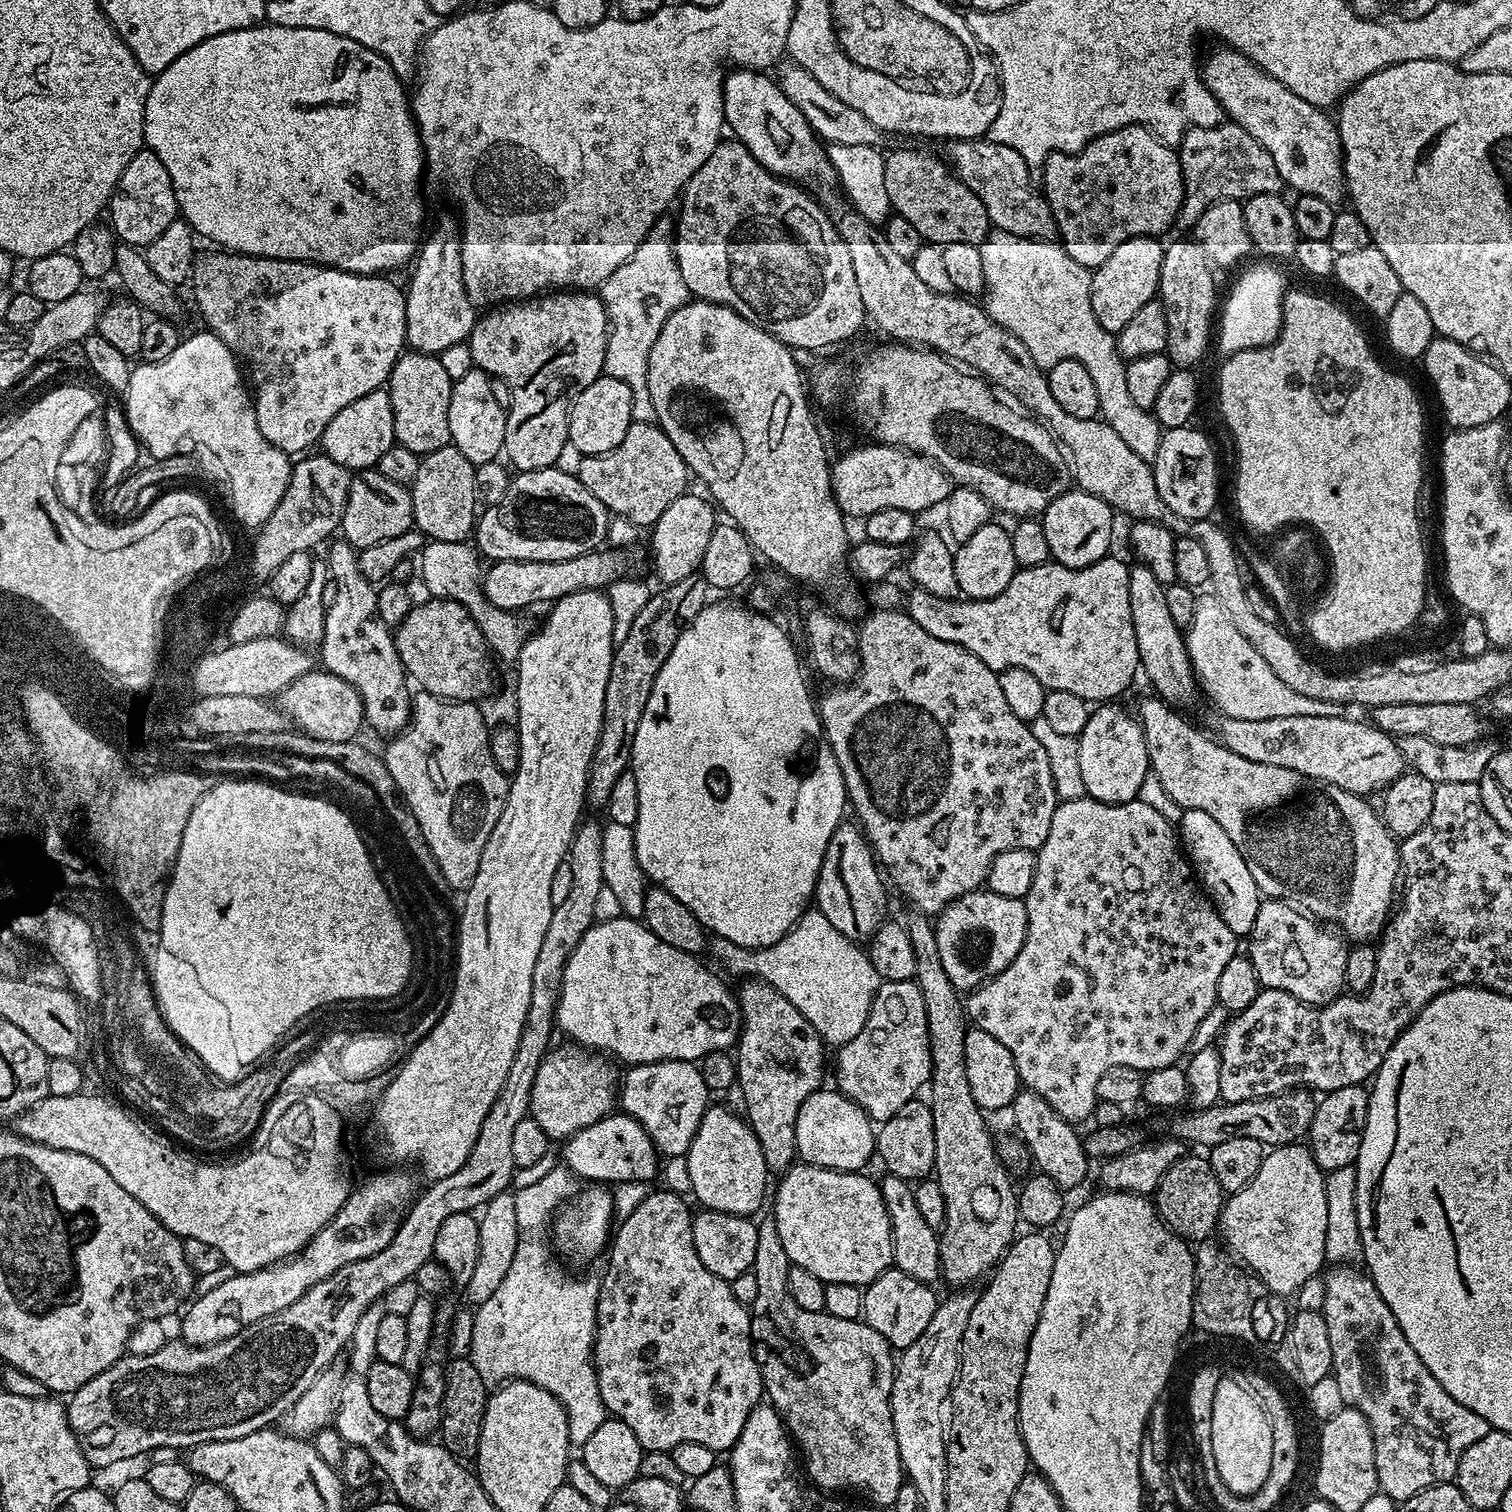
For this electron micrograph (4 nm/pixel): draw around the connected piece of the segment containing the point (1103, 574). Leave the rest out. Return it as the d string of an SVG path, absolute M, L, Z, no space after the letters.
M1109 554L1085 568L1067 568L1055 562L1021 568L1010 578L1010 586L989 600L943 600L913 587L906 596L906 611L926 634L970 650L998 674L1007 668L1025 668L1042 682L1045 690L1066 690L1089 702L1112 702L1141 671L1134 618L1130 618L1130 568L1114 556Z

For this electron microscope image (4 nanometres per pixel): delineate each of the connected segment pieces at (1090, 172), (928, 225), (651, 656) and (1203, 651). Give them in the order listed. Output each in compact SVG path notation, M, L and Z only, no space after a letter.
M1143 124L1122 126L1118 130L1102 134L1097 140L1091 140L1086 147L1081 148L1078 152L1050 152L1047 158L1044 159L1044 167L1042 169L1042 194L1047 198L1050 210L1054 214L1058 240L1059 243L1063 244L1066 254L1070 254L1070 258L1074 258L1074 262L1094 270L1098 266L1102 266L1102 262L1106 262L1106 258L1110 258L1110 254L1114 254L1114 250L1118 250L1118 246L1122 246L1122 242L1126 242L1130 238L1138 238L1139 236L1160 238L1163 237L1162 234L1168 227L1173 227L1176 224L1176 215L1180 212L1182 198L1184 197L1184 179L1182 178L1180 154L1173 145L1165 144L1164 141L1159 140Z
M896 148L885 155L886 194L890 197L893 213L906 218L918 230L922 240L929 244L943 246L950 242L966 242L979 245L990 231L986 206L978 202L978 194L974 194L970 186L961 182L955 171L941 157L940 160L934 153L923 152L920 148Z
M699 574L682 578L682 582L674 582L659 590L661 592L653 591L649 595L646 606L642 606L638 618L634 618L634 626L630 626L626 638L618 641L612 653L610 679L606 681L602 734L598 738L598 746L588 771L586 800L591 807L593 804L603 809L610 798L614 782L618 782L622 773L629 771L632 739L638 730L642 710L646 710L650 690L654 690L654 678L658 678L662 662L670 658L670 650L674 650L674 642L678 642L680 631L704 609L710 595L708 583Z
M1215 594L1197 595L1194 618L1186 630L1188 657L1199 687L1217 704L1223 715L1239 720L1258 718L1286 718L1287 716L1339 716L1341 705L1306 698L1298 690L1290 690L1270 666L1266 666L1262 654L1238 634L1234 622L1226 614L1222 602Z

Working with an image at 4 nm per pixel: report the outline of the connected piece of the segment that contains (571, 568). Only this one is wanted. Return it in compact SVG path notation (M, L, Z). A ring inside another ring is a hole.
M608 546L603 550L587 552L578 558L566 558L558 562L494 560L482 572L484 596L502 610L519 613L521 610L528 610L526 608L531 604L548 606L575 592L604 590L609 584L629 575L628 560L623 554L621 549Z

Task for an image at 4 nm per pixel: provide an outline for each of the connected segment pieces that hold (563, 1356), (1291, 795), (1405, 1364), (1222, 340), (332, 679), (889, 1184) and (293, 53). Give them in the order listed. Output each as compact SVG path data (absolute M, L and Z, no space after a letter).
M563 1166L552 1168L549 1172L542 1173L537 1180L532 1180L529 1184L522 1185L518 1190L515 1189L514 1215L516 1215L518 1221L518 1246L514 1250L514 1262L510 1262L510 1270L506 1270L506 1278L502 1278L502 1283L498 1285L498 1290L494 1290L494 1294L490 1294L490 1298L486 1298L486 1302L482 1302L475 1309L474 1351L471 1353L470 1359L474 1370L478 1370L478 1374L482 1374L484 1383L489 1386L499 1386L509 1380L525 1380L526 1382L534 1382L534 1386L542 1386L542 1390L550 1390L550 1394L554 1394L554 1398L558 1398L558 1402L562 1402L562 1406L566 1410L568 1433L572 1439L572 1444L583 1446L586 1438L594 1435L594 1430L598 1430L598 1426L602 1426L602 1422L609 1419L610 1416L608 1409L604 1406L602 1394L598 1390L598 1374L596 1373L596 1365L592 1359L592 1347L596 1345L596 1303L600 1297L600 1280L596 1278L594 1280L564 1280L563 1274L556 1272L554 1265L548 1264L550 1225L553 1223L554 1213L561 1205L571 1200L577 1191L577 1177L572 1175L572 1171L569 1168Z
M1159 698L1151 699L1141 702L1138 719L1146 738L1151 775L1156 776L1158 782L1162 782L1166 794L1170 794L1170 798L1174 798L1174 802L1178 802L1180 808L1206 810L1206 814L1210 814L1210 818L1218 821L1222 830L1226 830L1227 836L1234 841L1234 846L1238 846L1238 854L1242 854L1242 858L1246 858L1246 866L1250 866L1250 874L1254 874L1254 882L1259 886L1265 897L1273 900L1284 900L1288 904L1303 910L1317 921L1328 926L1335 926L1349 941L1375 941L1383 933L1384 926L1390 919L1390 913L1394 908L1394 897L1398 892L1398 877L1402 872L1397 837L1389 832L1379 811L1375 807L1371 808L1365 797L1350 794L1333 784L1322 784L1319 780L1312 780L1308 776L1298 774L1298 770L1286 770L1286 766L1266 766L1266 762L1250 762L1250 758L1242 758L1242 754L1234 754L1234 750L1230 750L1225 744L1221 744L1219 739L1213 738L1211 735L1208 737L1206 733L1199 732L1186 717L1179 716L1176 713L1179 711L1173 705L1166 704Z
M1356 1266L1332 1269L1322 1283L1332 1370L1345 1405L1357 1408L1370 1422L1379 1491L1403 1502L1433 1484L1455 1481L1462 1454L1490 1431L1486 1418L1478 1418L1474 1410L1454 1402L1438 1378L1422 1366L1422 1358L1406 1342L1402 1326L1398 1326L1367 1271Z
M1260 262L1248 267L1234 282L1218 316L1216 346L1229 356L1246 349L1263 348L1280 336L1283 328L1284 298L1288 290L1277 265Z
M313 670L302 674L290 686L278 693L278 707L299 731L326 742L355 740L365 727L362 698L350 682L338 678L332 672Z
M885 1175L885 1180L879 1181L880 1193L886 1202L886 1210L888 1217L892 1223L892 1262L895 1268L902 1270L906 1274L910 1274L910 1278L918 1278L918 1282L932 1286L935 1280L941 1279L940 1270L940 1238L937 1229L931 1228L926 1222L926 1218L922 1218L922 1213L918 1211L918 1205L914 1202L914 1194L912 1193L913 1185L909 1181L898 1178L897 1176Z
M264 22L255 28L243 28L226 34L214 34L214 38L206 38L206 42L198 42L198 46L186 50L186 54L174 58L174 62L170 62L170 66L166 66L166 70L155 73L150 86L150 94L146 98L144 143L151 152L158 154L162 166L166 166L166 174L170 174L170 182L174 186L179 215L187 220L188 225L192 227L192 231L196 233L197 237L204 239L205 236L212 243L209 245L219 246L221 249L242 256L265 256L271 260L303 260L305 264L322 264L326 268L337 268L343 272L353 272L359 276L388 274L391 273L391 268L400 268L408 259L411 261L417 255L416 235L419 234L420 223L424 220L424 204L420 201L420 172L422 176L426 168L426 161L424 148L420 144L420 131L416 128L416 119L412 117L410 96L407 91L404 93L404 88L406 88L405 81L397 76L390 66L390 62L386 62L386 58L382 58L374 50L370 50L342 34L330 34L330 30L287 28L286 26Z

